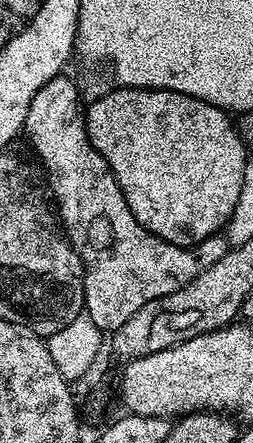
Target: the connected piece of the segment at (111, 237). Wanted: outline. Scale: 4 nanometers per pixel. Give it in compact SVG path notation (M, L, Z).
M68 75L50 79L50 83L46 83L46 87L34 95L24 120L23 132L26 137L28 133L40 156L38 161L46 174L46 185L54 198L54 208L64 236L84 265L84 308L86 316L98 328L102 331L120 329L122 323L126 323L126 319L138 311L138 307L186 287L200 274L202 262L192 254L191 248L164 241L158 235L146 231L138 219L134 219L134 211L130 211L130 203L126 203L126 195L122 195L118 179L114 179L106 159L102 159L100 152L90 143L86 109L83 104L80 106L80 93Z

